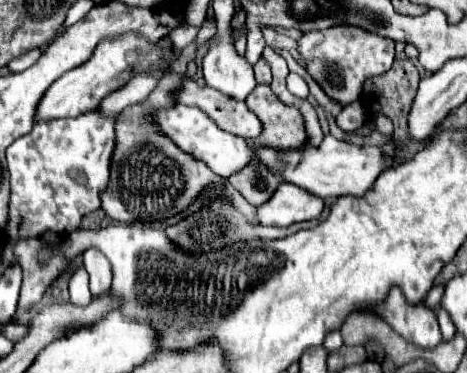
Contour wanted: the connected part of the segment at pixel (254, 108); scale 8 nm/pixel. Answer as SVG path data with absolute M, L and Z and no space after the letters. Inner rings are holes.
M256 85L256 89L246 99L248 109L262 121L262 133L256 139L247 139L250 147L270 146L276 150L300 149L306 145L304 117L296 107L284 105L270 89L270 85Z

